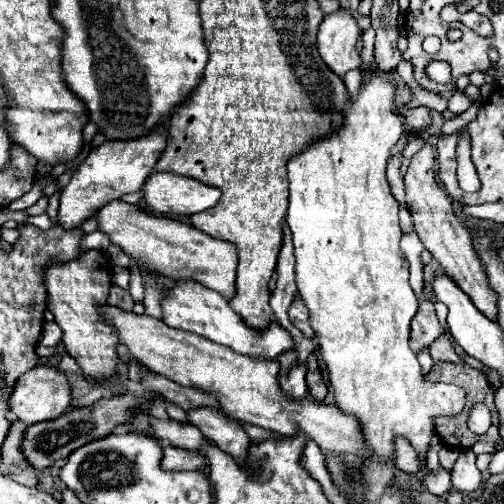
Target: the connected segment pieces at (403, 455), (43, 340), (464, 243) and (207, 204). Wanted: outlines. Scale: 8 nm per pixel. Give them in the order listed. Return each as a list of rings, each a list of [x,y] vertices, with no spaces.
[[[403,438],[397,440],[395,448],[395,466],[401,468],[403,472],[417,472],[419,462],[417,462],[417,452],[411,448],[411,444]]]
[[[47,322],[47,324],[43,326],[39,344],[41,344],[41,346],[57,346],[59,342],[61,342],[61,328],[59,328],[55,322]]]
[[[425,142],[419,152],[413,154],[409,160],[409,168],[405,172],[405,190],[407,190],[407,204],[413,216],[415,232],[425,244],[425,248],[433,254],[433,258],[441,264],[443,272],[455,280],[455,284],[471,298],[477,310],[485,314],[489,320],[497,320],[497,292],[489,286],[485,276],[485,268],[477,250],[473,248],[473,240],[469,232],[459,222],[451,198],[437,186],[435,180],[435,146]]]
[[[155,172],[143,186],[143,204],[159,216],[197,214],[217,204],[221,192],[175,172]]]

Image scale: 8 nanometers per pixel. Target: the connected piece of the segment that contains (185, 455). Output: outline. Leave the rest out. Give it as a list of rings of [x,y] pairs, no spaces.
[[[175,446],[163,448],[163,460],[161,468],[165,470],[203,470],[207,460],[197,452],[187,452]]]

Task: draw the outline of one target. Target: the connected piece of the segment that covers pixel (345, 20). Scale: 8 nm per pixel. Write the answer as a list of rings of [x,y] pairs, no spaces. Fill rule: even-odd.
[[[339,10],[323,18],[317,34],[317,50],[323,62],[339,78],[343,78],[349,70],[359,68],[359,54],[355,50],[357,40],[359,24],[347,10]]]

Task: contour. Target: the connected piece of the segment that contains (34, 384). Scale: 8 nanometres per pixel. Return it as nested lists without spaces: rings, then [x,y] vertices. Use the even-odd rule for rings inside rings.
[[[35,366],[33,370],[25,372],[11,396],[9,396],[9,414],[17,420],[21,420],[23,424],[35,424],[35,422],[43,422],[43,420],[53,420],[61,414],[65,414],[71,408],[71,386],[67,382],[67,378],[51,366]]]

